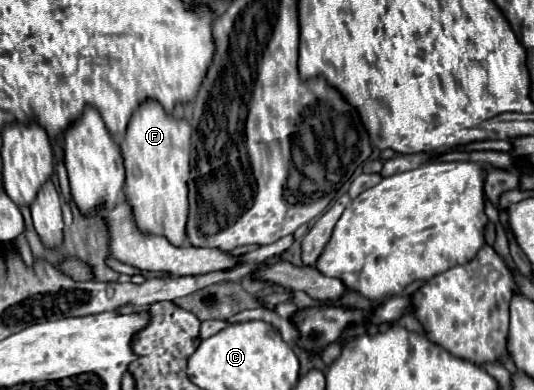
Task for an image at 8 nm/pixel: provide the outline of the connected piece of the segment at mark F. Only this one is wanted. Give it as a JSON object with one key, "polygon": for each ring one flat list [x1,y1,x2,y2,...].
{"polygon":[[145,101,133,113,127,135,121,143,121,155,127,171,125,197,133,209,139,231,145,235,161,235,177,247,187,241,189,139,191,125,185,119,167,115,157,101]]}

